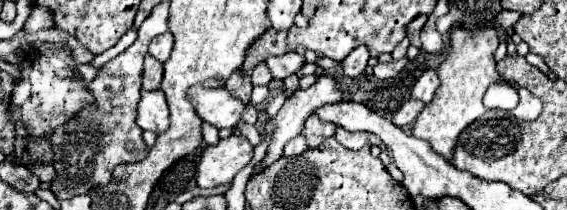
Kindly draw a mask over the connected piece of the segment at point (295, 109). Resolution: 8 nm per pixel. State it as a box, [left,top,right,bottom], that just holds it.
[264,76,342,166]

